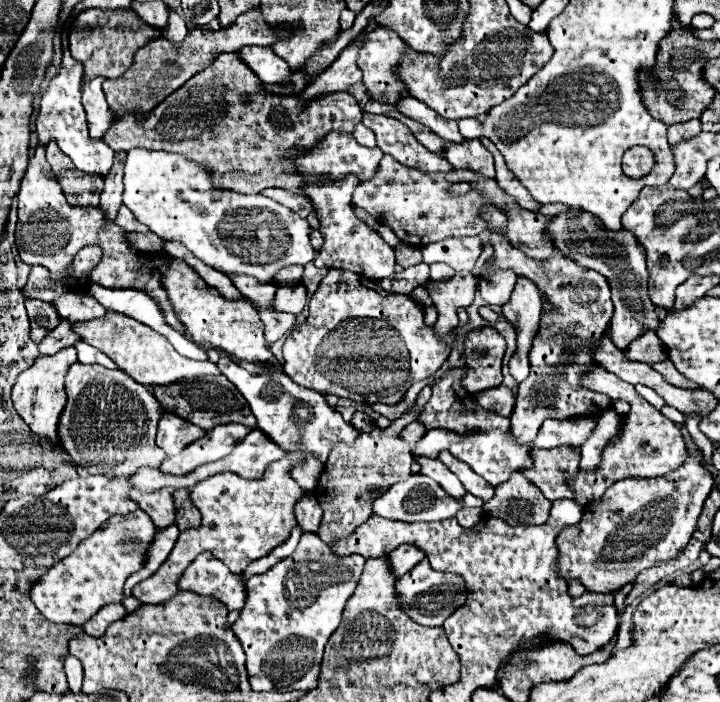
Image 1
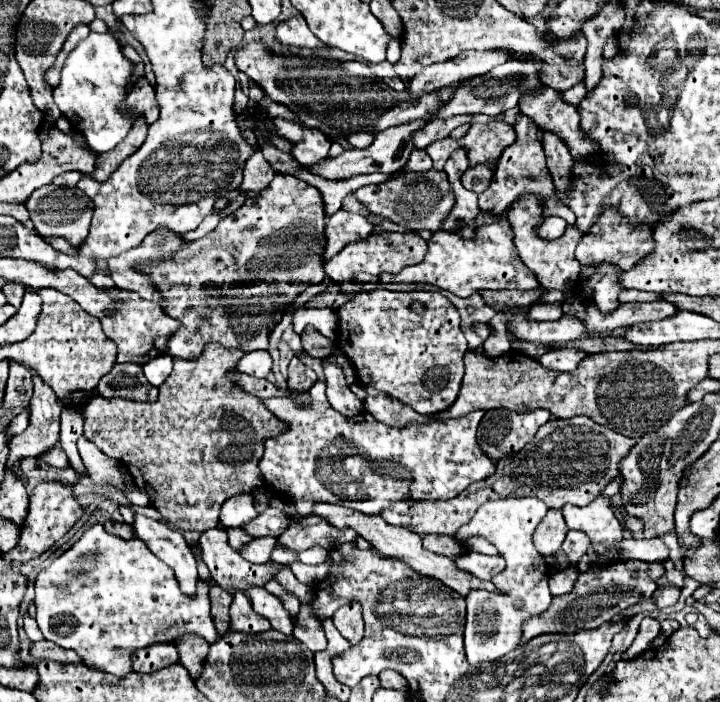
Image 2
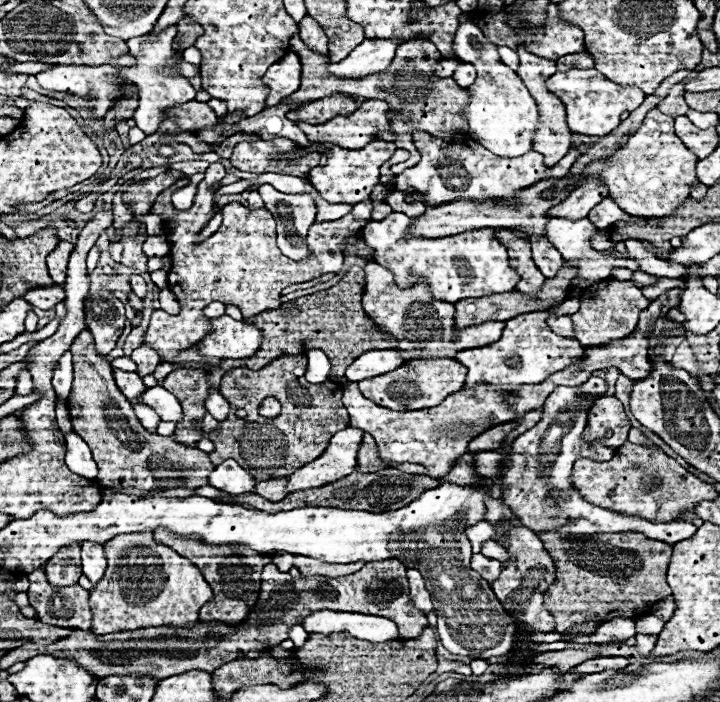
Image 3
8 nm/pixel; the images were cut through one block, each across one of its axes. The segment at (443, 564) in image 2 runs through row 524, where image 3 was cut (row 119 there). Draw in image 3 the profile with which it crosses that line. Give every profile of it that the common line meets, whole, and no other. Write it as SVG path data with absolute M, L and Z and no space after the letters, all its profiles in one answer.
M366 100L360 104L360 108L350 116L338 116L326 124L304 124L298 122L298 126L304 130L312 142L332 142L346 148L364 148L380 132L390 130L390 106L384 100Z

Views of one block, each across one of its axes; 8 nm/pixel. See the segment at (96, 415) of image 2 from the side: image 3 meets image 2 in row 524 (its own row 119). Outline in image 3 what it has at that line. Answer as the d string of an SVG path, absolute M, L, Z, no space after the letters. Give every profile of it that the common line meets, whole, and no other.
M186 102L182 106L174 106L168 110L168 116L182 128L182 130L202 130L208 126L214 126L218 118L214 118L214 112L204 102Z

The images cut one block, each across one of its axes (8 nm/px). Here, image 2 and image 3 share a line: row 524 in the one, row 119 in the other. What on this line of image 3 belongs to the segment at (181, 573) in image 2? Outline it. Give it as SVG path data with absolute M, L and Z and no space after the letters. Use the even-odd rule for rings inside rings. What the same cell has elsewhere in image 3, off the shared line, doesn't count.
M168 26L166 30L162 30L158 34L152 34L150 32L146 36L142 36L142 38L126 40L126 46L128 46L130 54L138 60L138 66L121 68L120 77L136 82L136 86L140 90L140 106L134 112L134 120L136 120L136 126L146 136L158 132L160 124L168 118L166 116L166 110L168 108L172 108L176 104L186 104L186 102L190 102L190 100L196 98L196 90L192 88L192 84L184 76L180 76L180 70L178 70L180 56L172 48L174 36L176 36L176 26ZM166 64L172 64L172 68L170 70L164 70Z

